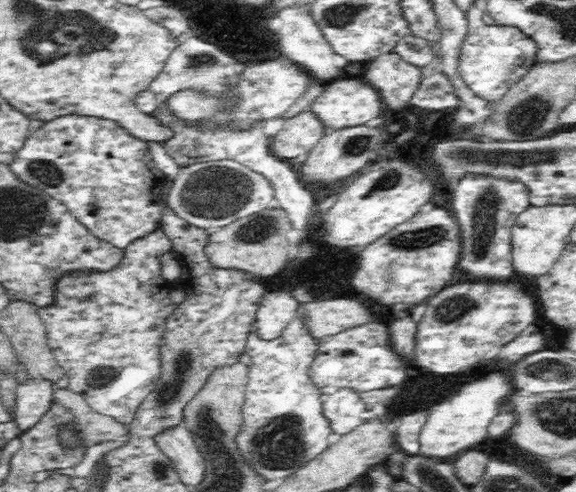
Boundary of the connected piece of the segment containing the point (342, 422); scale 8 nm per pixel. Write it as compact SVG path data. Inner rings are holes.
M348 389L322 394L322 415L330 423L334 434L344 436L362 424L368 422L364 418L366 405L358 393Z

